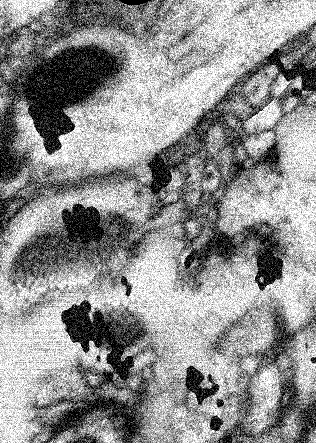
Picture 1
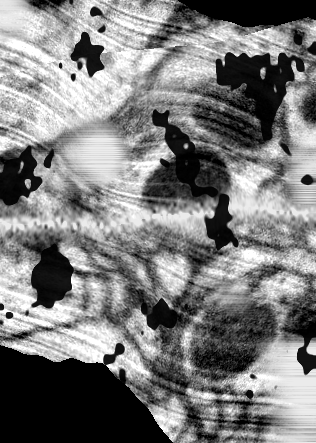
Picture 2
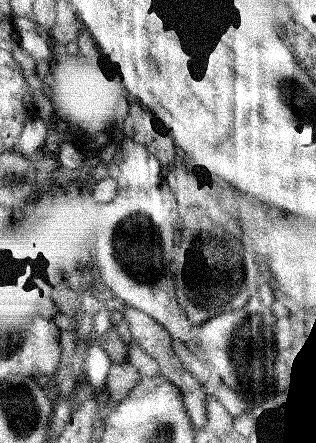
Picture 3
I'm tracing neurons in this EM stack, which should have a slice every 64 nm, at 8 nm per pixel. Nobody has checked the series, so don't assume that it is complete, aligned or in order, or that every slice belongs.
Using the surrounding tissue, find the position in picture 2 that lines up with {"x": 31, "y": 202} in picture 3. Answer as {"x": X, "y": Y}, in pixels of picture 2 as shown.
{"x": 138, "y": 270}

